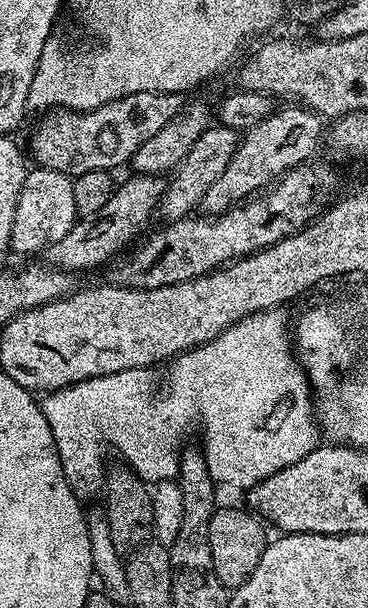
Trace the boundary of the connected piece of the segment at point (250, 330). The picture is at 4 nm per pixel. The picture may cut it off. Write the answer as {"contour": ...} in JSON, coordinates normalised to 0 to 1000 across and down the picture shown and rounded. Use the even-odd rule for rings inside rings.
{"contour":[[[728,507],[709,513],[688,513],[682,520],[644,526],[639,533],[609,541],[582,559],[568,559],[568,563],[535,572],[519,572],[514,579],[497,579],[492,586],[481,587],[481,590],[459,600],[465,605],[454,609],[451,620],[443,622],[440,633],[435,633],[432,638],[408,627],[408,615],[413,615],[408,605],[351,605],[315,615],[239,622],[228,628],[207,628],[196,635],[133,646],[133,650],[111,660],[114,679],[120,681],[120,688],[130,688],[130,701],[141,707],[141,720],[152,727],[152,740],[163,747],[168,771],[179,781],[179,789],[190,796],[190,804],[201,808],[201,814],[215,819],[255,816],[264,809],[269,814],[272,804],[283,796],[277,730],[302,730],[302,734],[342,755],[334,757],[340,768],[359,771],[380,788],[399,793],[465,788],[467,753],[481,752],[486,745],[497,742],[500,729],[495,730],[495,722],[524,707],[527,697],[541,697],[541,701],[549,702],[549,717],[560,722],[560,732],[554,732],[560,758],[571,768],[571,778],[576,780],[584,798],[592,799],[628,796],[636,803],[677,806],[717,786],[728,786],[742,776],[755,776],[785,763],[815,760],[815,753],[826,753],[826,747],[837,747],[853,737],[867,735],[870,699],[859,689],[848,640],[840,625],[832,623],[832,609],[810,597],[802,574],[793,571],[793,526],[785,526],[772,515],[774,512],[769,512],[766,507]],[[660,684],[674,694],[668,701],[674,714],[658,724],[647,692],[652,692]]]}

